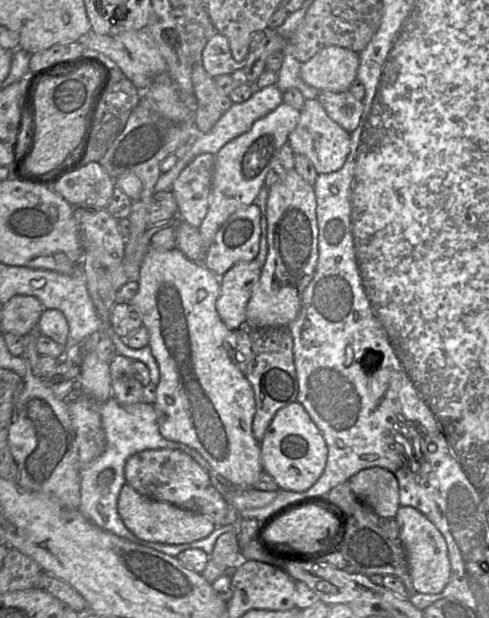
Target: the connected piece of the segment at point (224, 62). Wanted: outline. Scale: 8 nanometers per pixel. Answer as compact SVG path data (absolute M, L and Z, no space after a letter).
M217 32L204 47L202 62L206 71L212 77L217 77L221 74L232 74L238 69L243 69L246 58L236 61L231 54L227 37Z

